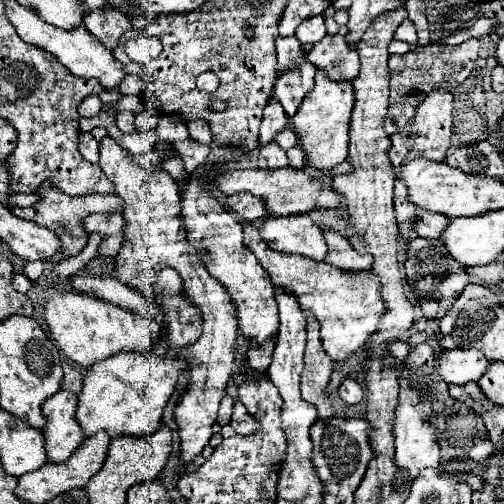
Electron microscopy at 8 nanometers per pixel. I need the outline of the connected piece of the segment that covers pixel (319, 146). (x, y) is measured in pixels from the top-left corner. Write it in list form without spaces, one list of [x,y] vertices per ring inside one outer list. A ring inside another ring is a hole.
[[[324,69],[316,73],[316,85],[302,101],[292,123],[302,139],[308,163],[316,169],[332,169],[348,157],[348,125],[354,107],[352,81],[332,81]]]

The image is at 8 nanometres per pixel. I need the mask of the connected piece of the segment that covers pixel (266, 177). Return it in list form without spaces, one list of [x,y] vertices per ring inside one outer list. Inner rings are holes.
[[[244,169],[244,171],[228,171],[222,173],[218,177],[218,189],[224,195],[234,195],[234,193],[242,193],[248,191],[252,195],[258,195],[266,201],[266,209],[270,215],[294,215],[294,213],[304,213],[316,207],[324,207],[324,209],[334,209],[340,207],[340,195],[334,193],[332,189],[326,189],[316,177],[312,177],[310,173],[298,169],[276,169],[276,171],[268,171],[268,169]]]

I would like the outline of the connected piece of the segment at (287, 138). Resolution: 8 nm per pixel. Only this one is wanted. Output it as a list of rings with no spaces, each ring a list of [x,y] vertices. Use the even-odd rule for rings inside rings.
[[[288,125],[288,127],[284,129],[284,133],[278,133],[274,141],[276,141],[284,151],[286,151],[286,149],[290,149],[290,147],[294,147],[294,145],[298,145],[298,137],[296,137],[296,133],[294,133],[292,125]]]

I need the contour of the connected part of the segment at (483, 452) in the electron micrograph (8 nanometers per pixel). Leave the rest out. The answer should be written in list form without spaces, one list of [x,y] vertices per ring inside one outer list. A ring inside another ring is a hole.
[[[480,441],[470,449],[468,457],[472,457],[476,463],[484,463],[490,459],[492,453],[494,453],[494,445],[490,441]]]

